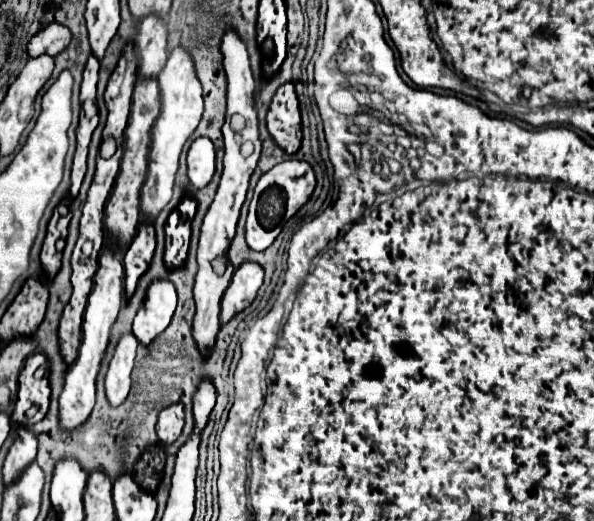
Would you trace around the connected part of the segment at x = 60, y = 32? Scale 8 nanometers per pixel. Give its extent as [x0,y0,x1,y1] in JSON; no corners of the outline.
[28,22,72,56]

